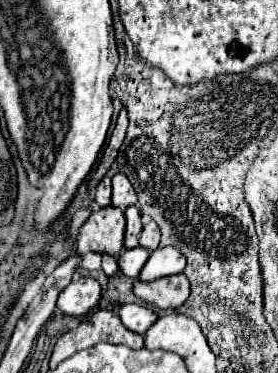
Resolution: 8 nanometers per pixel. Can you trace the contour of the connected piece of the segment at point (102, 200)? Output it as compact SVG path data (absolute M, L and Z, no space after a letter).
M103 177L97 185L97 193L95 193L95 201L99 207L109 207L111 205L111 179Z

